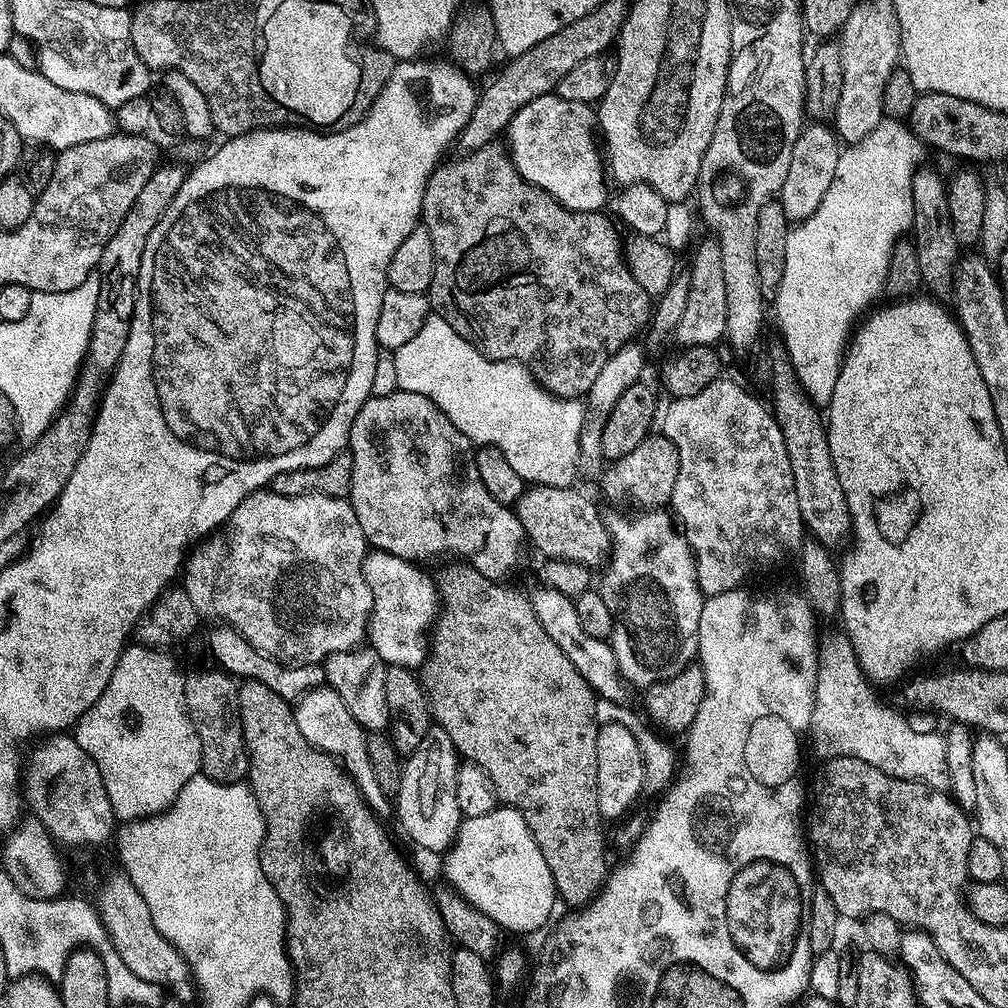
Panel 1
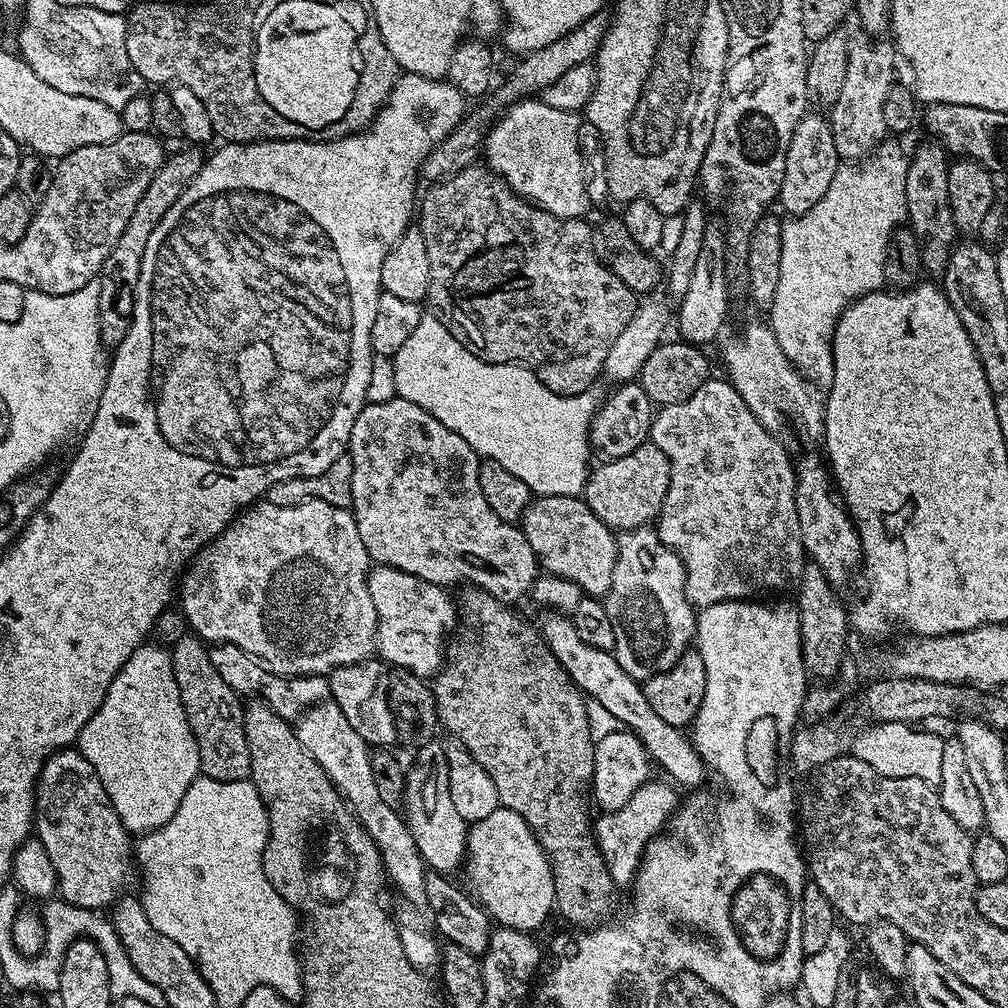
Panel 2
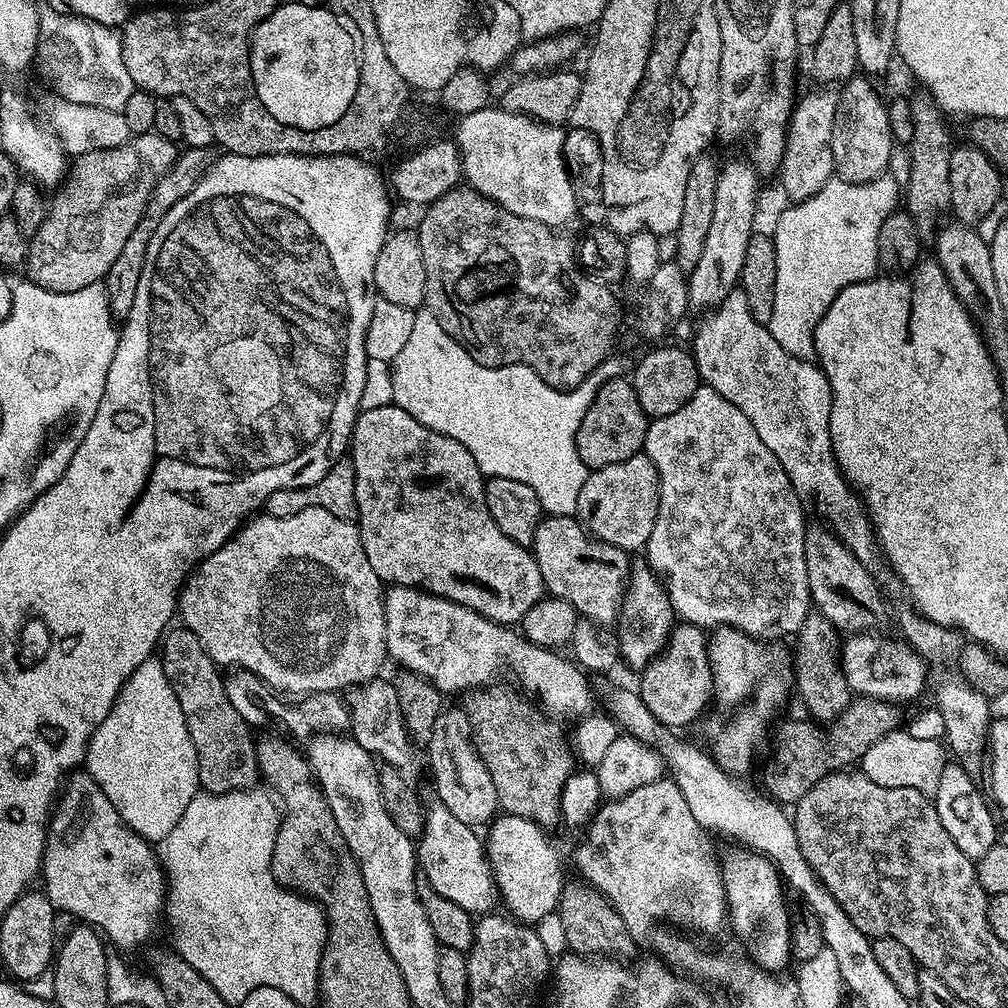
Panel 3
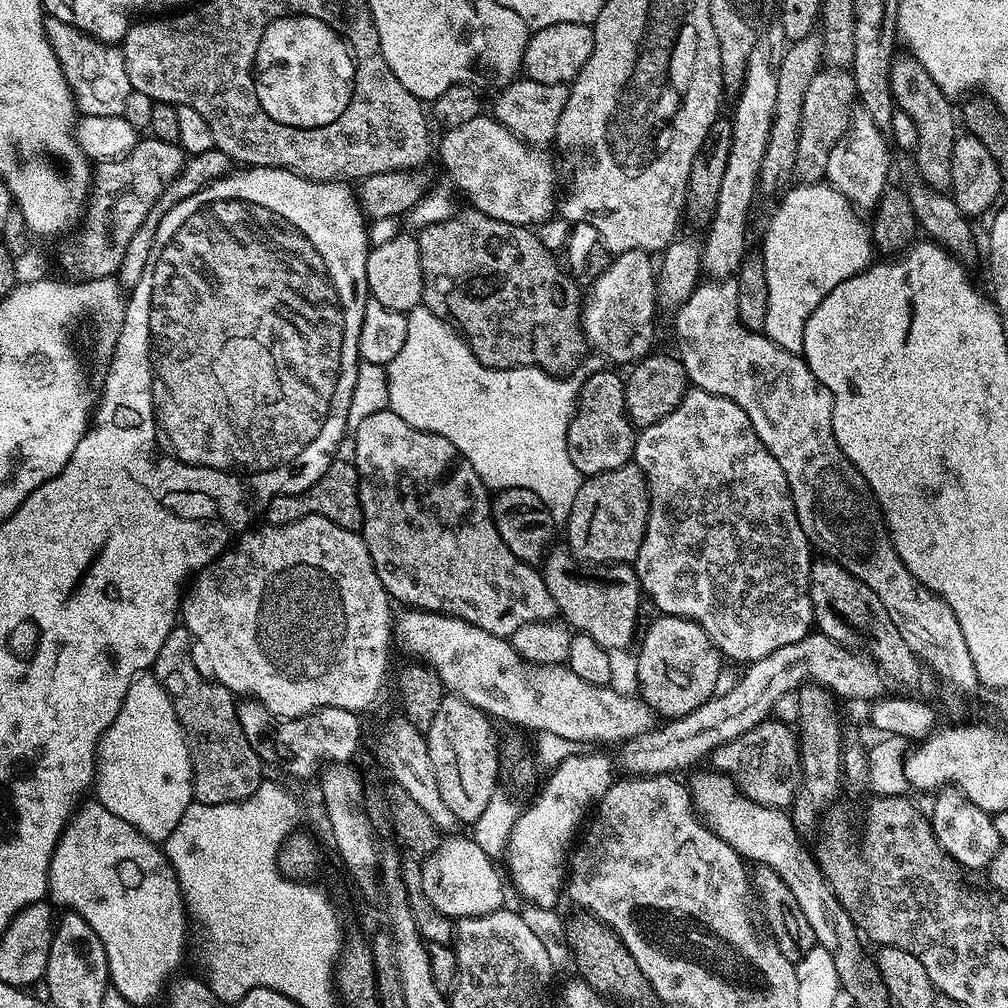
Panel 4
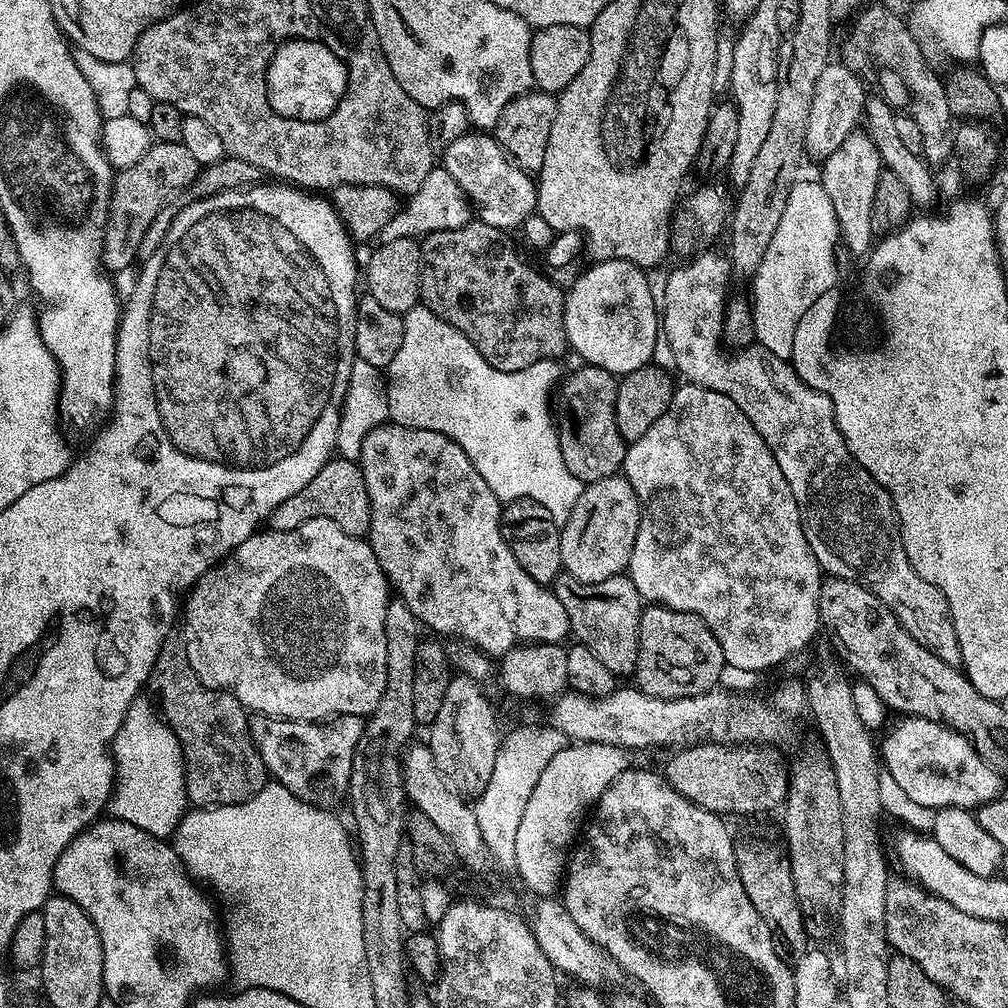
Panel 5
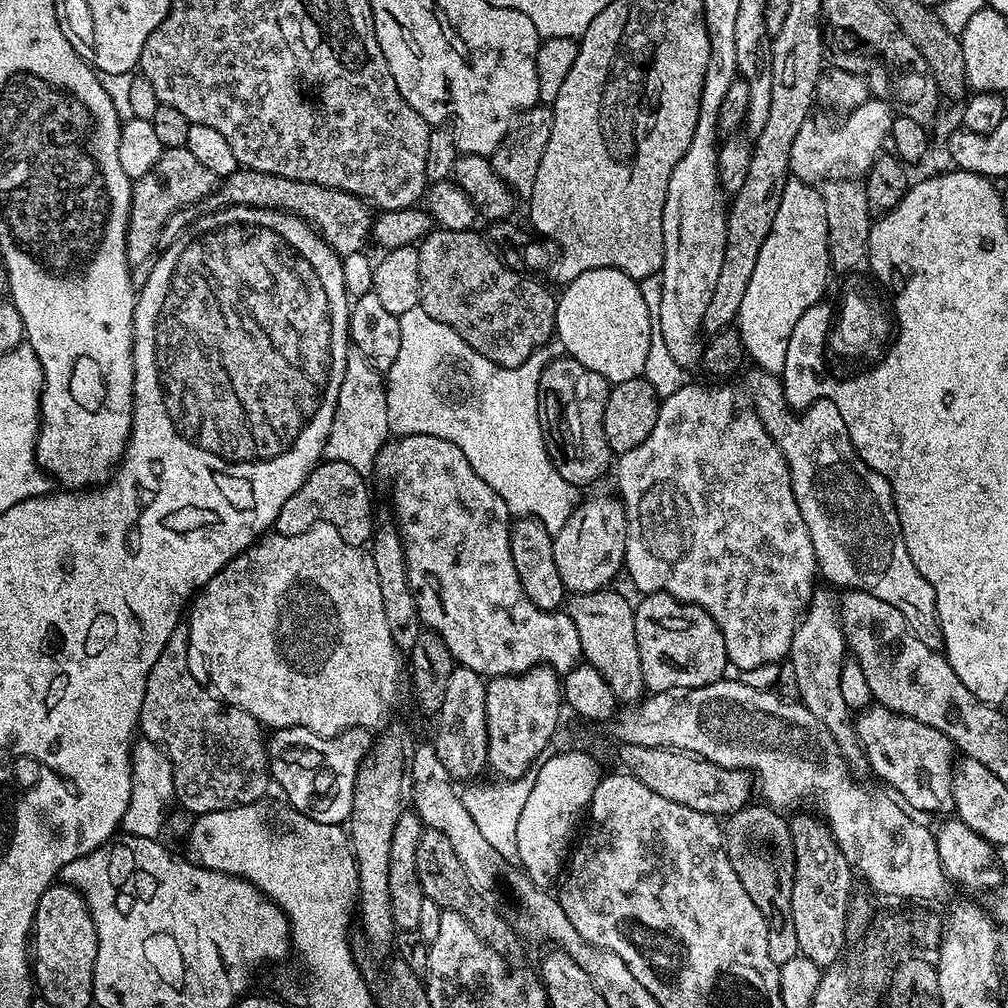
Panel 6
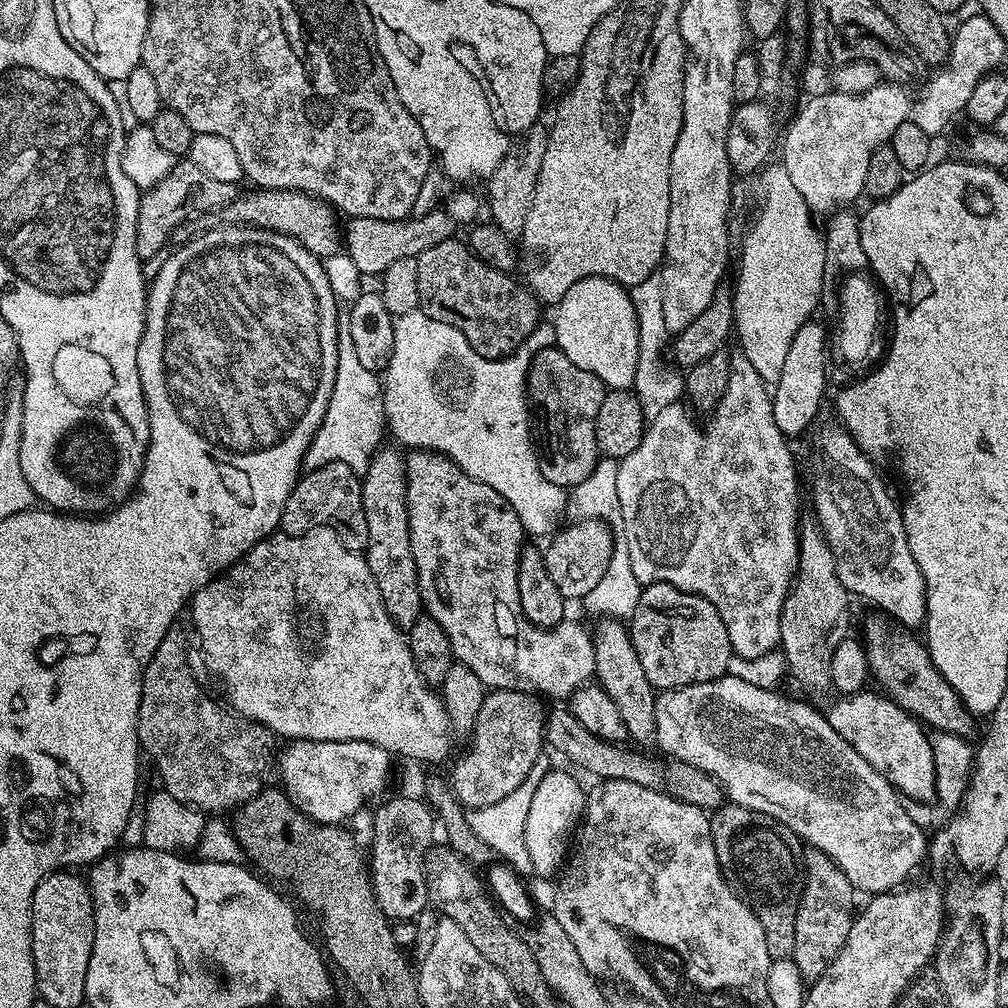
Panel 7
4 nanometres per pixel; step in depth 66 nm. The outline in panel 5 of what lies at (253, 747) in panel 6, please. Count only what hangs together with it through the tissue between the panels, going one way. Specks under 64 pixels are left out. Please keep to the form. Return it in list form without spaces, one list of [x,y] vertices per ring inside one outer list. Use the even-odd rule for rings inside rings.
[[[173,634],[166,638],[166,642],[162,642],[162,650],[158,650],[158,658],[152,667],[150,688],[156,691],[154,700],[162,713],[164,723],[171,728],[180,743],[180,749],[184,751],[184,785],[189,805],[197,808],[217,808],[227,804],[241,804],[256,796],[258,790],[262,790],[266,783],[264,763],[248,729],[249,713],[238,702],[238,698],[215,687],[207,688],[196,677],[196,672],[192,669],[192,660],[188,657],[188,648],[178,636]]]

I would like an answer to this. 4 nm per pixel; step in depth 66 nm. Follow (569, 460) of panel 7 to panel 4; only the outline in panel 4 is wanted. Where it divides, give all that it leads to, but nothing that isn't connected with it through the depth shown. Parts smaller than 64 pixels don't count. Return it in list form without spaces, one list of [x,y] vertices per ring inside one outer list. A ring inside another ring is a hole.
[[[592,372],[583,377],[580,394],[576,398],[576,411],[572,414],[572,421],[566,434],[566,446],[570,450],[570,462],[578,466],[581,477],[597,476],[606,470],[621,468],[633,459],[636,451],[638,432],[633,428],[626,414],[624,405],[624,380],[616,372]]]

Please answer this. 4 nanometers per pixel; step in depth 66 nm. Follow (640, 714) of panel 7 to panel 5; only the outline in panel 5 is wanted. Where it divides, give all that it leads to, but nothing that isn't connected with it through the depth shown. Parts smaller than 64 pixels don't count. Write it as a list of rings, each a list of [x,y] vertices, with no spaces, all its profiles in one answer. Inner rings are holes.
[[[627,575],[606,578],[606,582],[583,584],[573,576],[557,576],[554,591],[558,602],[566,606],[571,631],[577,641],[583,642],[591,652],[617,678],[631,677],[636,671],[640,645],[640,614],[642,601],[634,582]]]

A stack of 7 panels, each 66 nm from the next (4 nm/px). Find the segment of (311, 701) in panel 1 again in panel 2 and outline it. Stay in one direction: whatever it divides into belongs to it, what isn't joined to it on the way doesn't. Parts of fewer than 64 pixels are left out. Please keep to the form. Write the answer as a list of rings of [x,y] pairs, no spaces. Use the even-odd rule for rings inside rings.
[[[332,698],[319,704],[313,704],[303,716],[295,721],[296,737],[304,751],[326,770],[332,784],[350,805],[351,811],[362,827],[368,831],[368,837],[376,843],[384,870],[390,884],[393,884],[410,903],[422,904],[425,901],[424,878],[426,865],[420,856],[418,846],[410,834],[403,815],[397,809],[386,806],[374,787],[374,770],[370,770],[372,757],[370,746],[353,729],[339,706]]]

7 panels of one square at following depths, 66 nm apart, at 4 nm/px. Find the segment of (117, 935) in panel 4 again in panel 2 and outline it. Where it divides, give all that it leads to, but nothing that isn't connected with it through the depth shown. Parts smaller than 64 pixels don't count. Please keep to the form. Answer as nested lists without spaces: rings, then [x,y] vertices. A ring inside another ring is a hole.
[[[75,747],[55,752],[40,771],[40,778],[36,781],[34,832],[54,866],[59,899],[66,904],[91,910],[104,910],[107,904],[108,907],[115,905],[125,891],[123,888],[128,875],[134,872],[134,840],[118,818],[110,798],[106,798],[106,790],[102,790],[102,782],[98,782],[94,766],[90,766],[90,762],[86,762]]]

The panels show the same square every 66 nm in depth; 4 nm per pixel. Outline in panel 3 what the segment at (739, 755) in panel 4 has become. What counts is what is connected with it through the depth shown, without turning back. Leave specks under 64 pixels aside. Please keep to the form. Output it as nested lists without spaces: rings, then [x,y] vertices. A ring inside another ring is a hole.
[[[856,696],[844,712],[831,721],[824,745],[820,748],[820,732],[811,719],[784,720],[776,732],[776,749],[764,768],[764,780],[771,799],[784,806],[795,805],[820,781],[821,775],[837,766],[848,766],[859,761],[874,742],[881,740],[887,732],[895,732],[905,723],[906,715],[899,703],[878,696]]]

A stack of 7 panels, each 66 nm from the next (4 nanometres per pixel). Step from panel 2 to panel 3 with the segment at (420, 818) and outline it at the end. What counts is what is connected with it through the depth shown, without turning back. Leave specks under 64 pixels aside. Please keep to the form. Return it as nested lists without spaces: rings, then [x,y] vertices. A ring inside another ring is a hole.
[[[439,802],[427,805],[424,814],[424,828],[418,837],[416,859],[423,879],[428,881],[442,898],[458,902],[467,912],[488,914],[498,904],[496,880],[492,876],[492,867],[488,864],[488,853],[483,839],[476,837],[477,829],[473,825],[454,818],[450,810]]]

